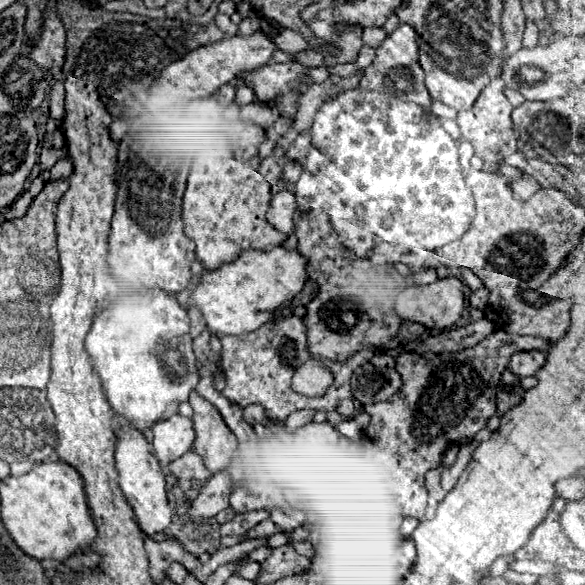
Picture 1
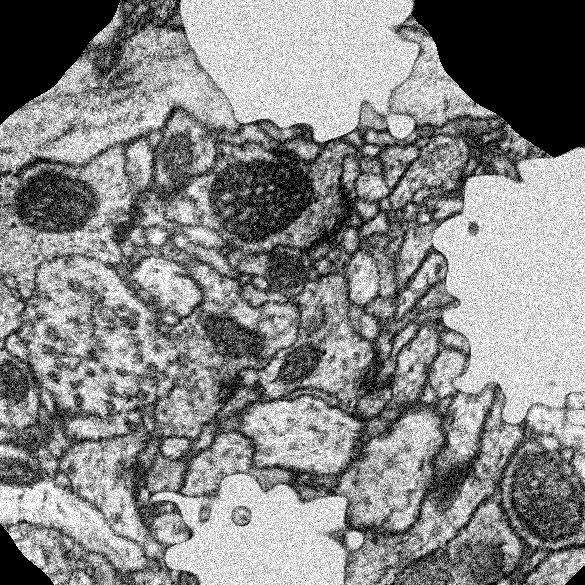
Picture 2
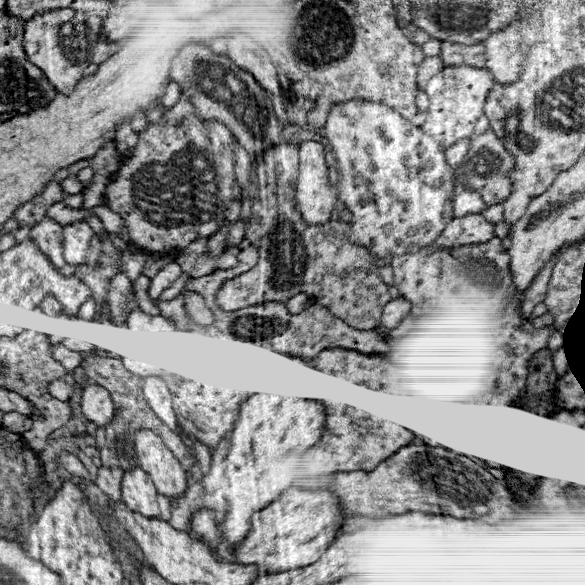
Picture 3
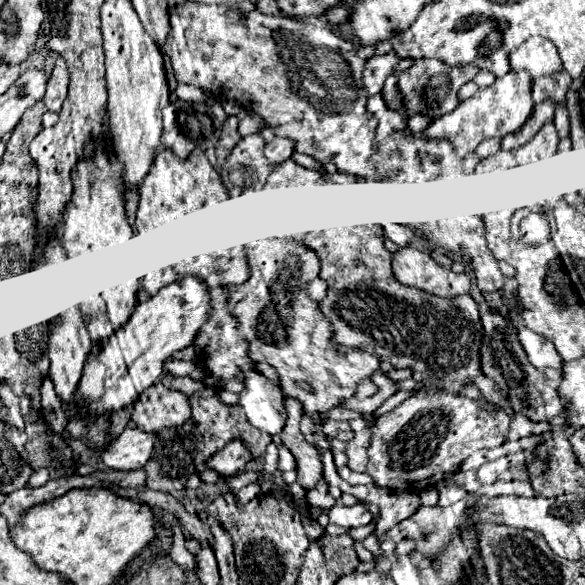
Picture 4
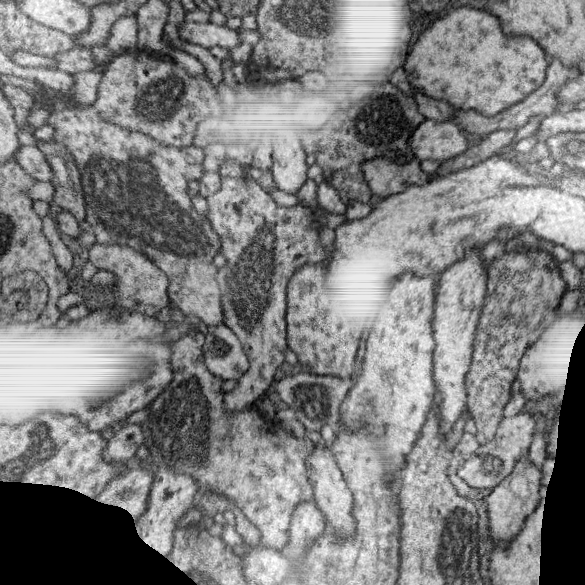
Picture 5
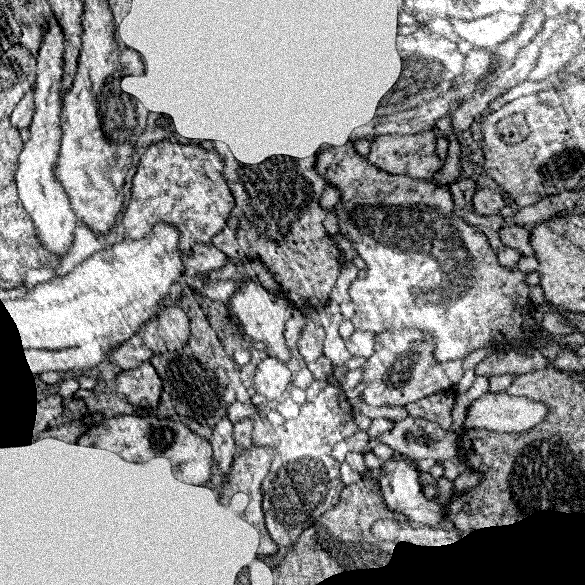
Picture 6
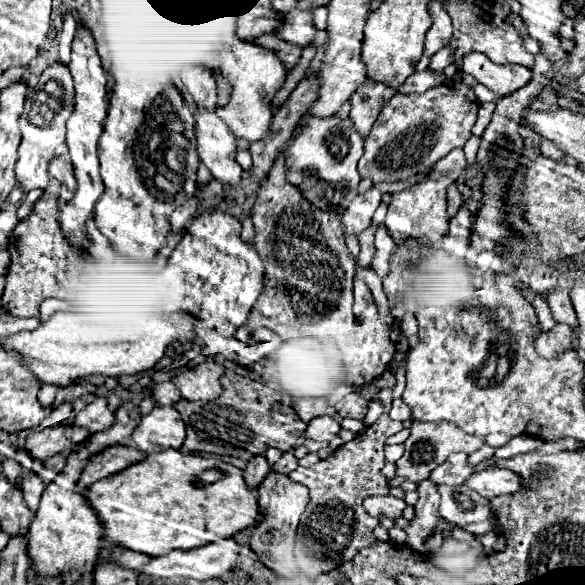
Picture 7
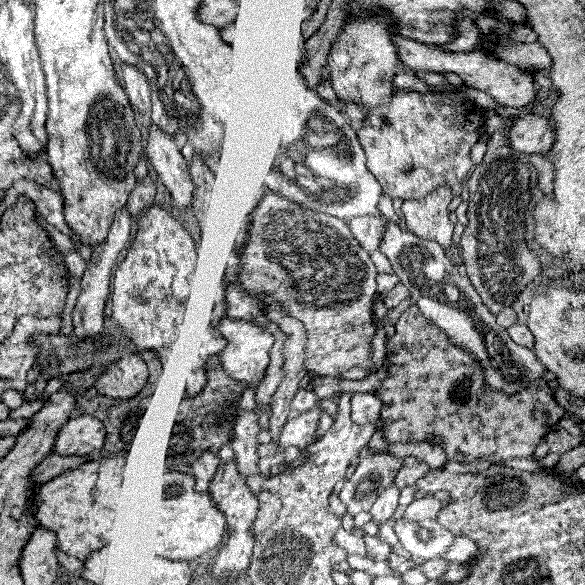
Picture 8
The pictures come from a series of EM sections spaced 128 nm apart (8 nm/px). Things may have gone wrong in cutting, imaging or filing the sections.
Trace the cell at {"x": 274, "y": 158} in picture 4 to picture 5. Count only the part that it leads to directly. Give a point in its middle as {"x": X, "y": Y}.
{"x": 224, "y": 355}

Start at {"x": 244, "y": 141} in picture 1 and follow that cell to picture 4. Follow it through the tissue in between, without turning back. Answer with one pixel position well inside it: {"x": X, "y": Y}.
{"x": 230, "y": 138}

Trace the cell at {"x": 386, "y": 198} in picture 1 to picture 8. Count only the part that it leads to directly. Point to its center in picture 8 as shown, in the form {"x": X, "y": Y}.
{"x": 507, "y": 317}

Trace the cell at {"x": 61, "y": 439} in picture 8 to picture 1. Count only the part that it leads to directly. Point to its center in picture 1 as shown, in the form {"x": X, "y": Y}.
{"x": 174, "y": 437}

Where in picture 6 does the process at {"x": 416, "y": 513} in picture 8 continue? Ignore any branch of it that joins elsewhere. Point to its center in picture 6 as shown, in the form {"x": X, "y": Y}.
{"x": 503, "y": 412}

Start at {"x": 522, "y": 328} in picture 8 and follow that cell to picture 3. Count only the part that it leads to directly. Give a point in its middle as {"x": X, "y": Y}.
{"x": 240, "y": 49}

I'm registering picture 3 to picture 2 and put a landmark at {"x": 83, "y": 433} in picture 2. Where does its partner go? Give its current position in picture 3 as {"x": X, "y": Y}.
{"x": 461, "y": 248}

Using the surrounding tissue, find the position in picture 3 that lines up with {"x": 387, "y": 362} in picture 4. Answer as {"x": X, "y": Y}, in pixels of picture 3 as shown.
{"x": 256, "y": 247}

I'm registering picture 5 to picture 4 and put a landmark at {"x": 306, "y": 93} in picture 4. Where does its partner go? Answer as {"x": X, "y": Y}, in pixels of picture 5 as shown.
{"x": 207, "y": 410}

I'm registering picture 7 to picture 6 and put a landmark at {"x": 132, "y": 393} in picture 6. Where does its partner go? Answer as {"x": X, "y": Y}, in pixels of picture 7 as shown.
{"x": 158, "y": 434}

